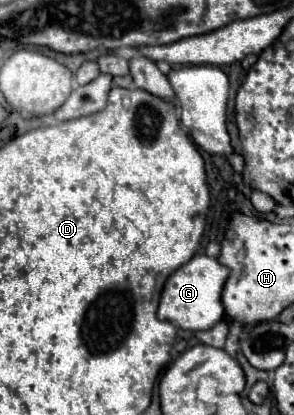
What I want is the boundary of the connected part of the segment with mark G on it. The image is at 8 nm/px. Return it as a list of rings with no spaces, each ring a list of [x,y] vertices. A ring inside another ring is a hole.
[[[196,254],[190,262],[180,266],[168,280],[162,290],[160,306],[158,306],[158,318],[176,322],[182,330],[196,332],[196,330],[210,330],[224,318],[224,306],[222,306],[222,288],[228,280],[230,270],[222,266],[216,258],[210,258],[206,254]]]

